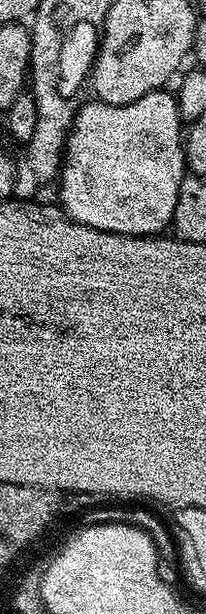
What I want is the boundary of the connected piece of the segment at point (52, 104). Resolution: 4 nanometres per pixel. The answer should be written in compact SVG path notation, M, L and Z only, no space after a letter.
M32 42L30 46L30 62L28 66L30 69L30 91L38 106L38 122L34 129L34 138L30 138L30 142L23 149L23 152L25 158L28 159L28 168L32 171L33 178L40 184L48 184L51 180L53 183L60 175L60 166L64 158L64 146L68 142L68 133L74 119L74 104L72 108L71 102L64 97L64 92L60 89L62 76L50 74L50 54L44 56L44 52L40 50L38 42Z

